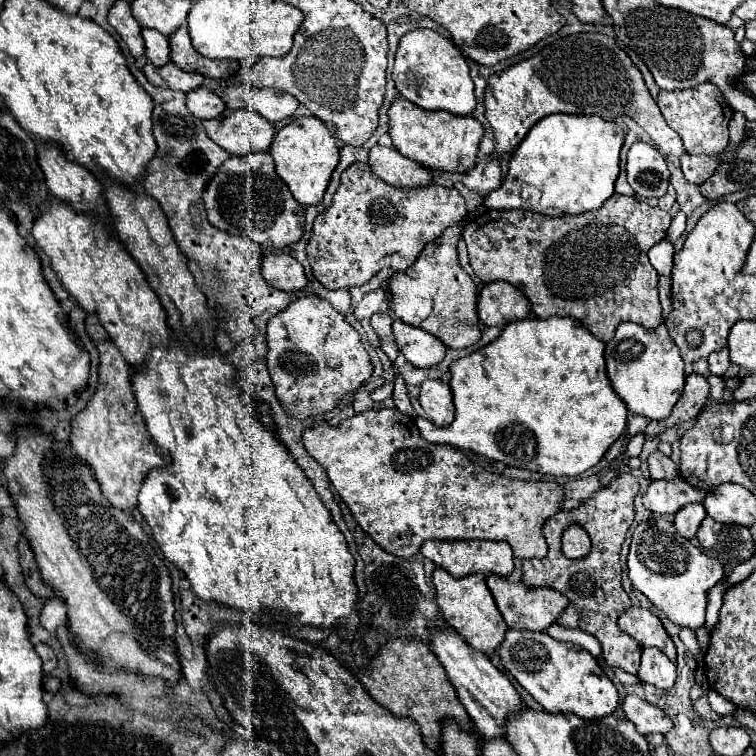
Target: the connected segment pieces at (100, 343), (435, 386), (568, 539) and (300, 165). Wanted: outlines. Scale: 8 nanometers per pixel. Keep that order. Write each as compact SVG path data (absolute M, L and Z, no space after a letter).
M87 327L87 333L99 353L99 379L97 391L87 401L85 409L71 419L71 447L75 455L91 463L97 483L101 483L103 495L111 499L113 507L129 511L137 505L137 493L147 471L151 467L163 467L165 459L157 453L157 445L139 415L137 401L129 385L131 367L109 341L103 327Z
M425 381L421 385L419 403L427 413L427 419L437 427L453 423L453 397L451 389L443 381Z
M569 525L563 533L563 553L569 559L581 559L589 553L591 539L581 525Z
M317 117L293 119L289 125L285 125L275 135L269 153L275 159L277 175L287 183L289 191L301 205L305 205L305 207L317 205L323 199L331 173L339 163L339 149L321 119L317 119Z

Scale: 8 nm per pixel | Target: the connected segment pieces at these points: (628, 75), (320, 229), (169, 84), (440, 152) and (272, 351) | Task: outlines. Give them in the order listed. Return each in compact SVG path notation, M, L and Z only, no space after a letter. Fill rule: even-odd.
M577 33L557 39L535 57L489 77L485 89L485 117L493 127L497 151L505 153L517 149L527 131L545 115L553 113L599 115L609 121L627 115L655 141L663 155L685 155L679 135L667 127L637 65L615 39L603 33ZM533 73L537 73L539 79L533 79Z
M353 163L341 173L341 185L329 209L315 217L307 243L313 277L327 289L343 289L365 285L383 267L391 267L393 273L405 271L427 243L465 215L465 201L457 189L433 183L417 191L399 191L375 179L367 163Z
M147 63L143 67L143 73L145 77L151 81L157 81L157 85L161 87L167 87L167 89L177 89L177 91L191 91L191 89L197 89L201 87L203 83L203 75L195 75L195 73L187 73L187 71L181 71L179 67L175 67L175 63L167 63L163 67L155 67L155 75L153 75L153 65Z
M397 97L393 105L389 107L389 135L393 139L395 149L409 157L415 159L431 169L441 169L441 171L451 171L451 173L461 173L473 167L475 163L475 153L477 145L483 137L483 125L473 119L473 117L457 117L449 115L443 111L423 111L415 103Z
M303 297L287 305L267 323L267 367L275 383L275 395L283 411L295 419L319 417L335 409L335 405L349 393L357 391L373 373L369 353L361 345L359 333L345 321L333 305L321 297Z

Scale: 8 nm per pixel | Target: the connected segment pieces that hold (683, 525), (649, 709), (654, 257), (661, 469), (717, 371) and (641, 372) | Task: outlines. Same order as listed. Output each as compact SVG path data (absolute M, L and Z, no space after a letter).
M691 503L691 505L677 511L677 515L673 519L673 525L675 525L675 529L681 537L693 539L705 517L707 517L707 513L703 511L703 505L701 503Z
M627 695L623 699L623 711L631 723L635 723L637 731L641 735L651 735L651 733L669 733L673 727L673 721L655 705L647 703L645 699L639 699L637 695Z
M659 241L651 247L649 251L649 261L651 265L661 273L661 275L669 275L671 267L673 267L673 245L669 241Z
M659 451L651 453L649 459L647 459L647 463L649 463L651 479L671 479L671 477L675 477L679 473L677 467L675 467L675 463L667 455L663 455Z
M723 349L723 351L715 351L709 355L709 371L713 375L719 375L723 377L723 373L729 369L731 361L729 361L729 351Z
M619 323L613 339L605 347L605 363L615 393L631 413L647 419L665 419L671 415L685 385L685 371L679 349L665 327L645 329L635 323Z

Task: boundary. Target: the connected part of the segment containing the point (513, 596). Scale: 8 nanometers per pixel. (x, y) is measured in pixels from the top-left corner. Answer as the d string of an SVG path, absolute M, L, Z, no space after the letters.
M487 575L487 587L491 593L495 593L495 603L507 623L509 629L529 629L529 631L545 631L549 625L553 625L563 609L567 607L567 597L555 589L547 587L527 587L525 583L511 583L497 575Z

